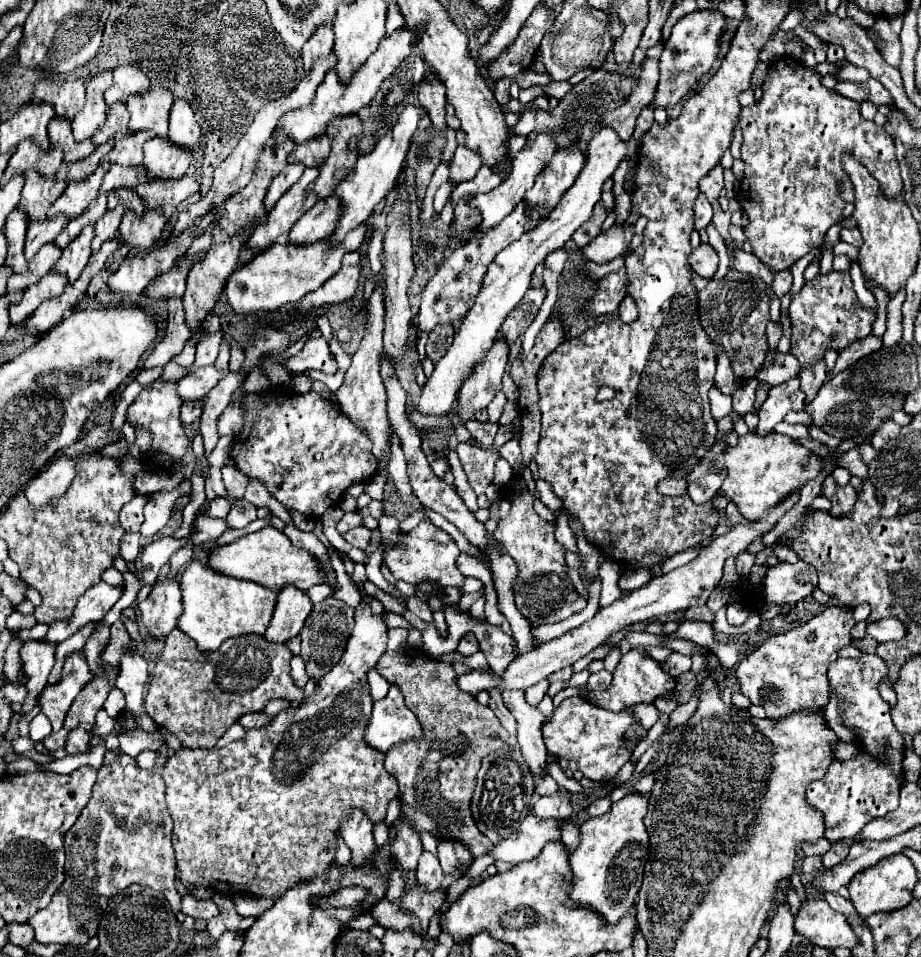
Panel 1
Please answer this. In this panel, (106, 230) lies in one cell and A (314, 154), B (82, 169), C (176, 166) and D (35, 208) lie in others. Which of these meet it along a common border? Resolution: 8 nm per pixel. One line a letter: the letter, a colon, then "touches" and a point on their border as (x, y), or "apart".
A: apart
B: apart
C: apart
D: apart

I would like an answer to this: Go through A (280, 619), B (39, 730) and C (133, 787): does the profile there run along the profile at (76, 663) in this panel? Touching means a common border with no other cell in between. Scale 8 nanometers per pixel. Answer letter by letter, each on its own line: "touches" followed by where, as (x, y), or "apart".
A: apart
B: touches (48, 719)
C: apart

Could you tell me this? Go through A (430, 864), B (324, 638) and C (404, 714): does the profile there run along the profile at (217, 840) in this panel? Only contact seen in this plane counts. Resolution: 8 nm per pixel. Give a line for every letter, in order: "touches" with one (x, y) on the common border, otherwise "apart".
A: apart
B: touches (335, 663)
C: touches (364, 733)

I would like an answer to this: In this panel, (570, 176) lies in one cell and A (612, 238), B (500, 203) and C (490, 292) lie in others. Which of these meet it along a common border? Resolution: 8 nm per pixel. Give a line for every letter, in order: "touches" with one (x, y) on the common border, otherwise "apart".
A: apart
B: touches (539, 173)
C: touches (570, 186)

